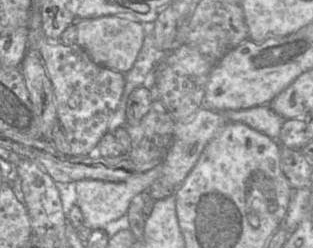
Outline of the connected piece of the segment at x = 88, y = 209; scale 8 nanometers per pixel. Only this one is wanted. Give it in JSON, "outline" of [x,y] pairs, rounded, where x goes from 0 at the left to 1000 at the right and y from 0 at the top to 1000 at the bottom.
{"outline":[[[514,665],[489,681],[419,706],[393,734],[348,734],[304,722],[265,722],[243,734],[246,819],[268,879],[268,903],[294,927],[367,923],[403,883],[412,823],[425,794],[473,770],[486,738],[514,710]]]}

